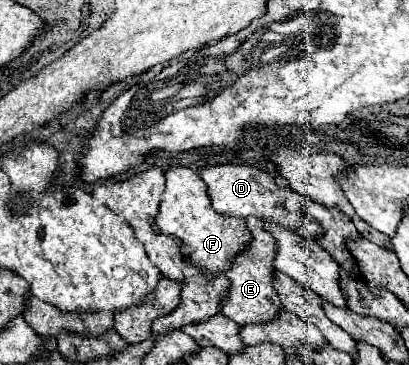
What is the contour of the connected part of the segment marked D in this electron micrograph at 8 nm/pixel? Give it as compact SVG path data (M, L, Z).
M224 163L224 165L206 165L198 169L198 175L208 185L208 195L212 199L212 207L216 213L222 215L236 215L236 217L268 217L270 221L284 225L284 227L302 227L306 223L306 215L302 211L306 197L298 191L290 191L288 187L280 187L272 175L266 171L252 167L252 165L236 165L236 163Z

